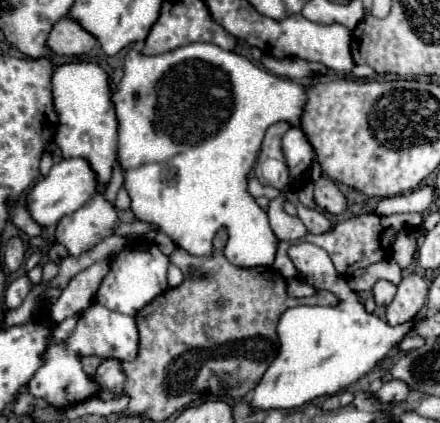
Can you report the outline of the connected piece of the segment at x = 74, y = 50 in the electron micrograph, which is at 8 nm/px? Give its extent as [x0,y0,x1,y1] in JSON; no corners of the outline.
[48,18,96,56]

